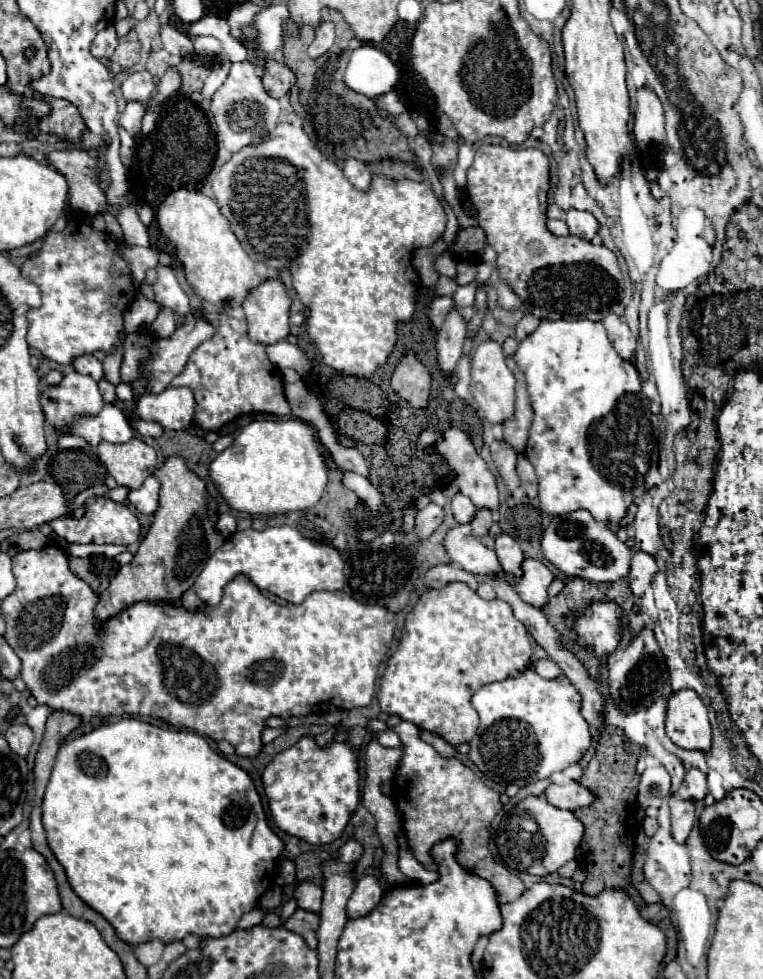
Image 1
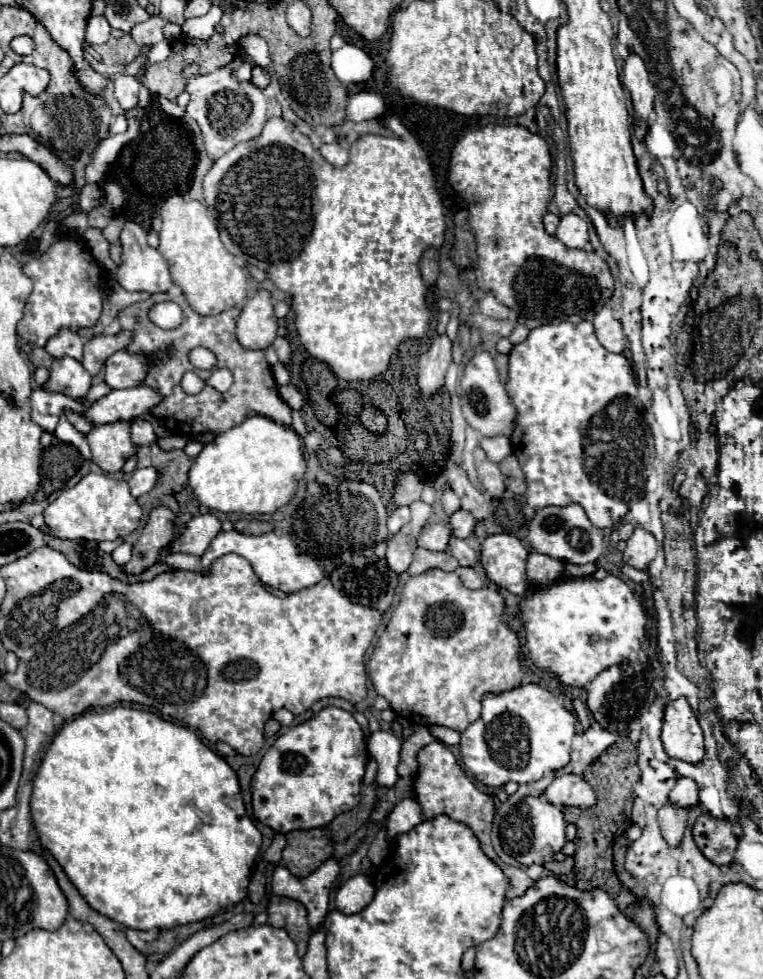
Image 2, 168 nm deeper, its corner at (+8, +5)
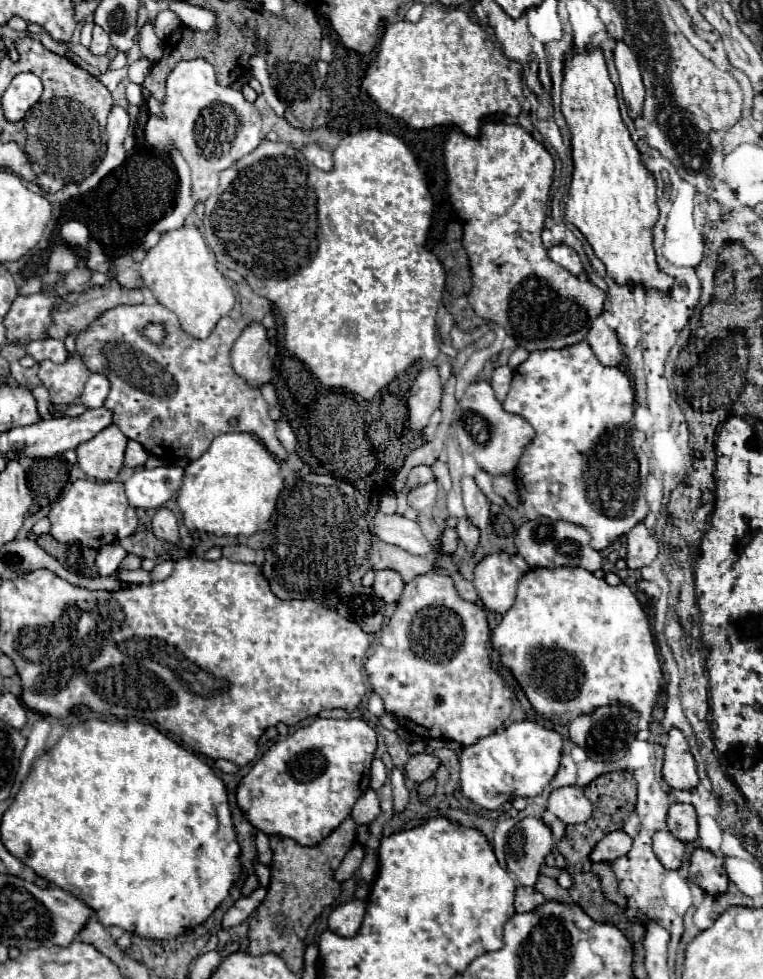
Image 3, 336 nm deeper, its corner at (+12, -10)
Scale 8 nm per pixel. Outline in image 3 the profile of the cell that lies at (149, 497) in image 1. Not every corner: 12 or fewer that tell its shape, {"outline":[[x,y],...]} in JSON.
{"outline":[[181,467],[141,469],[125,481],[135,509],[159,509],[179,491]]}

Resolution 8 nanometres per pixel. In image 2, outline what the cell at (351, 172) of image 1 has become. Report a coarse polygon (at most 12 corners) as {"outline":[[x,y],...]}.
{"outline":[[337,142],[319,148],[329,164],[341,168],[349,162],[349,152]]}

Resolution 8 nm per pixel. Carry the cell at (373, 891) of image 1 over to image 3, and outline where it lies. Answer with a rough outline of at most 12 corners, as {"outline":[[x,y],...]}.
{"outline":[[353,899],[333,909],[329,929],[353,937],[361,927],[365,903]]}

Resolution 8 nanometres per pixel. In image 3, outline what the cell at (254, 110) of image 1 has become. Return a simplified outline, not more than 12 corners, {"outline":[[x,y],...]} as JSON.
{"outline":[[205,59],[179,61],[145,145],[191,169],[203,203],[263,139],[261,115]]}

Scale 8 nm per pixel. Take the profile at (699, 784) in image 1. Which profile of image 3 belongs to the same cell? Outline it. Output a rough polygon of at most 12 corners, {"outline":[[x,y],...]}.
{"outline":[[689,803],[667,813],[669,831],[683,843],[697,839],[697,813]]}

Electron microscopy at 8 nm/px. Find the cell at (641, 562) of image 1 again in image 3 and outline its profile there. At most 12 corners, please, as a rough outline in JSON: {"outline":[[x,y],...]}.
{"outline":[[643,523],[627,533],[629,569],[651,565],[659,545]]}

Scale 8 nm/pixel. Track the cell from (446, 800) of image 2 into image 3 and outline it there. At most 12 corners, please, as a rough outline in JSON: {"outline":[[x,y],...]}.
{"outline":[[517,887],[515,911],[529,913],[547,899],[533,887]]}

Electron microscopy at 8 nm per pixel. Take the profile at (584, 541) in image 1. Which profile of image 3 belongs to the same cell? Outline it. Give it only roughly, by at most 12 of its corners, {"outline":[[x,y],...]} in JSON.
{"outline":[[547,517],[525,521],[515,547],[531,569],[601,569],[589,533]]}

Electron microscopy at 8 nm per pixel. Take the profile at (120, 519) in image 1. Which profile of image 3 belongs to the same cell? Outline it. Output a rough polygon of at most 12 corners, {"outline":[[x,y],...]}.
{"outline":[[77,479],[49,533],[91,549],[121,541],[137,515],[121,481]]}

